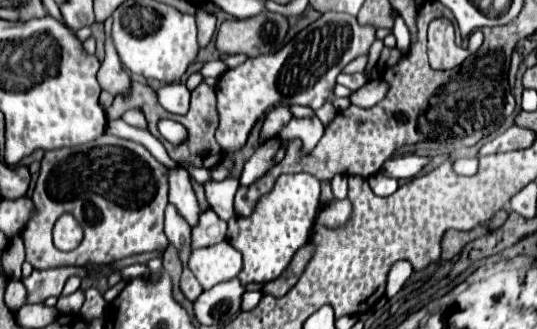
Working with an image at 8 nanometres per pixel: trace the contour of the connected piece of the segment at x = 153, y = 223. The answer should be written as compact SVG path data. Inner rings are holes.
M104 132L104 136L84 146L46 152L32 200L36 204L36 214L24 228L22 240L26 246L26 262L30 262L34 270L86 266L88 262L104 266L130 254L168 246L164 234L168 168L138 142ZM86 182L88 186L82 186ZM64 212L76 216L78 224L84 228L84 238L72 252L60 252L52 244L52 226Z

